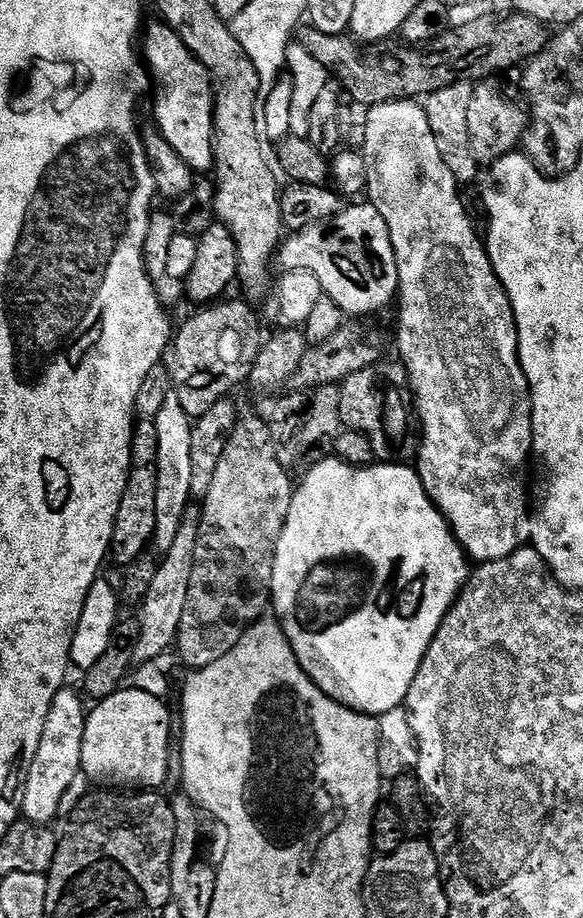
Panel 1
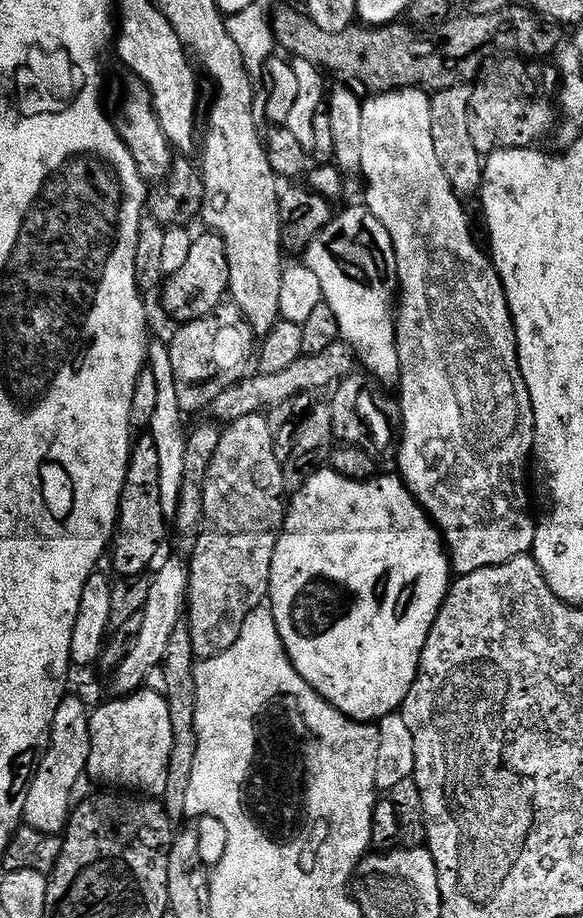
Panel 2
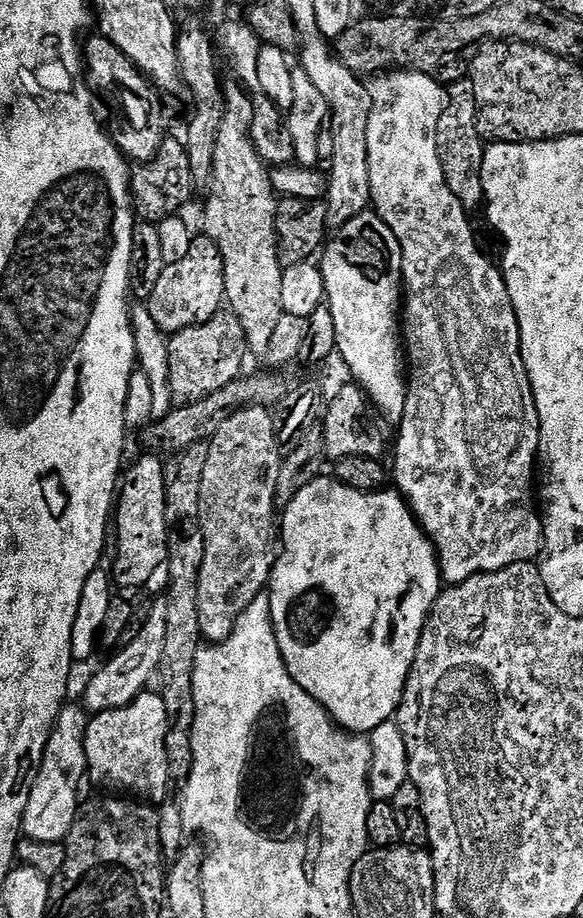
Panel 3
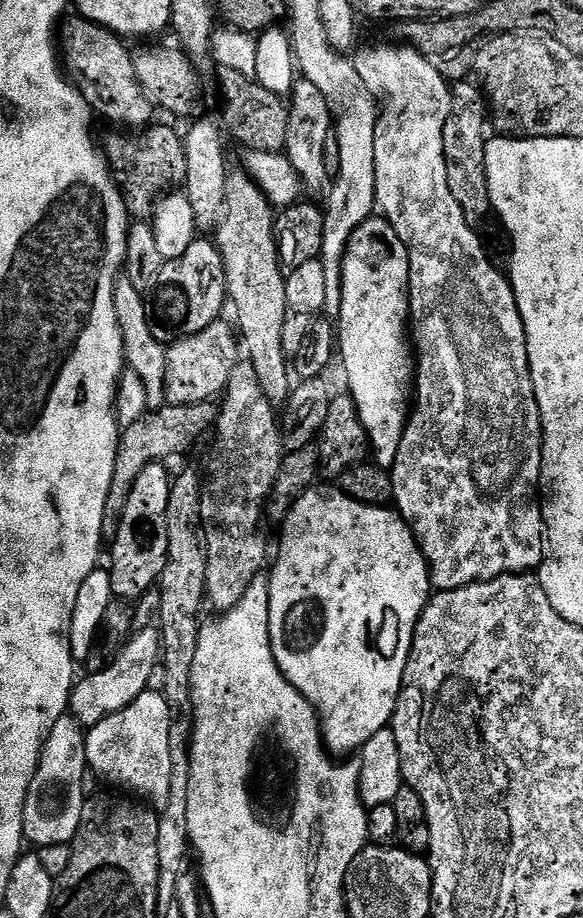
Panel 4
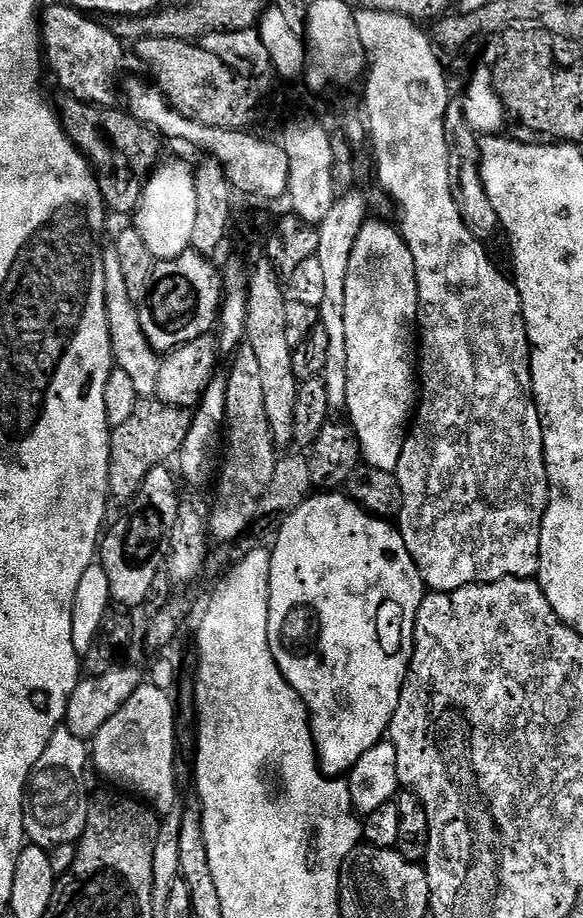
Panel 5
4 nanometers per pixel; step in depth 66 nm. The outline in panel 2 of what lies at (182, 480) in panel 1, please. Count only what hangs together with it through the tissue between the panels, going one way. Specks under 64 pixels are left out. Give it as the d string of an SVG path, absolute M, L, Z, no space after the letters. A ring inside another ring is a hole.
M153 339L148 346L147 367L158 381L158 402L154 409L154 418L150 418L147 431L158 446L158 494L162 502L162 514L166 518L175 517L178 510L178 498L182 494L182 477L185 476L186 427L180 419L182 413L178 406L178 386L174 386L174 366L170 362L170 350L165 341Z

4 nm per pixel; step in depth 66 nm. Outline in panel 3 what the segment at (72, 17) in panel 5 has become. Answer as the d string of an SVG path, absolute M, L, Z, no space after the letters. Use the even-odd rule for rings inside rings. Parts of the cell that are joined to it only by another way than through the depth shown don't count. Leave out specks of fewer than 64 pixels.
M95 34L86 40L86 76L91 87L112 103L112 108L124 119L124 128L114 132L116 147L129 161L144 164L154 159L166 137L164 131L164 104L161 93L151 80L132 63L110 38Z

